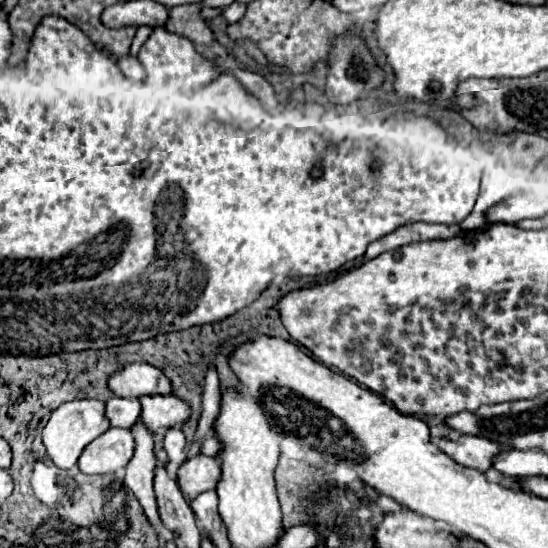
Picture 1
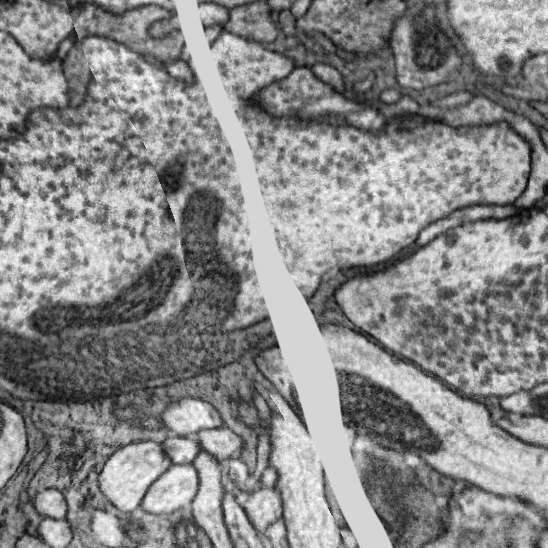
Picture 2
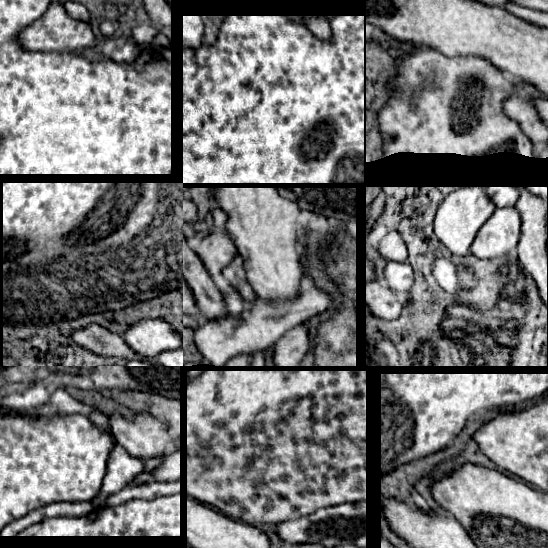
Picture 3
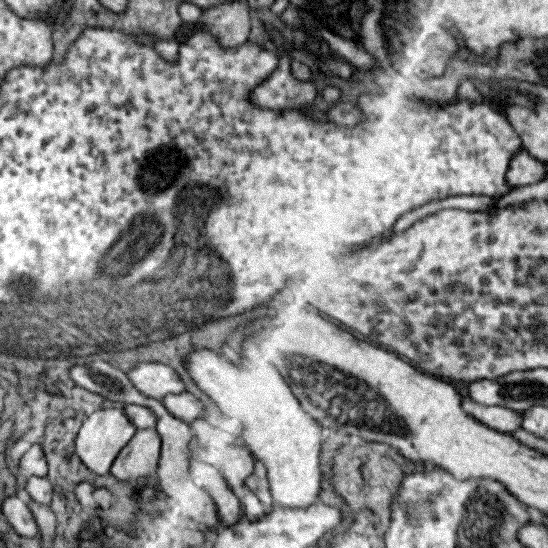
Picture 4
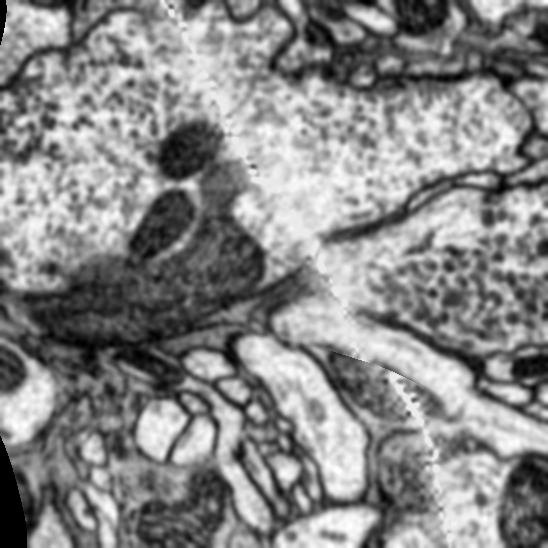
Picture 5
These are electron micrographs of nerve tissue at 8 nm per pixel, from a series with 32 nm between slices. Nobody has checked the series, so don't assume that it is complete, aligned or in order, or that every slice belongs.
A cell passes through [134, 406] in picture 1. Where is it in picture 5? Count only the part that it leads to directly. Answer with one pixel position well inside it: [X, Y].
[190, 401]

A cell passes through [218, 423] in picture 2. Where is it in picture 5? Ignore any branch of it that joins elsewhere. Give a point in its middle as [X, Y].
[209, 365]

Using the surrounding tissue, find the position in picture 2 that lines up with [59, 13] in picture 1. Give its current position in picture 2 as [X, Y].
[101, 32]

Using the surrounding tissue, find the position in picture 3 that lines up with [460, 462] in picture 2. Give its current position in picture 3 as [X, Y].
[417, 27]

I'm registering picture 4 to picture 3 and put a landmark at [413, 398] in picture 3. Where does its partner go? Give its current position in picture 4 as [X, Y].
[233, 257]

